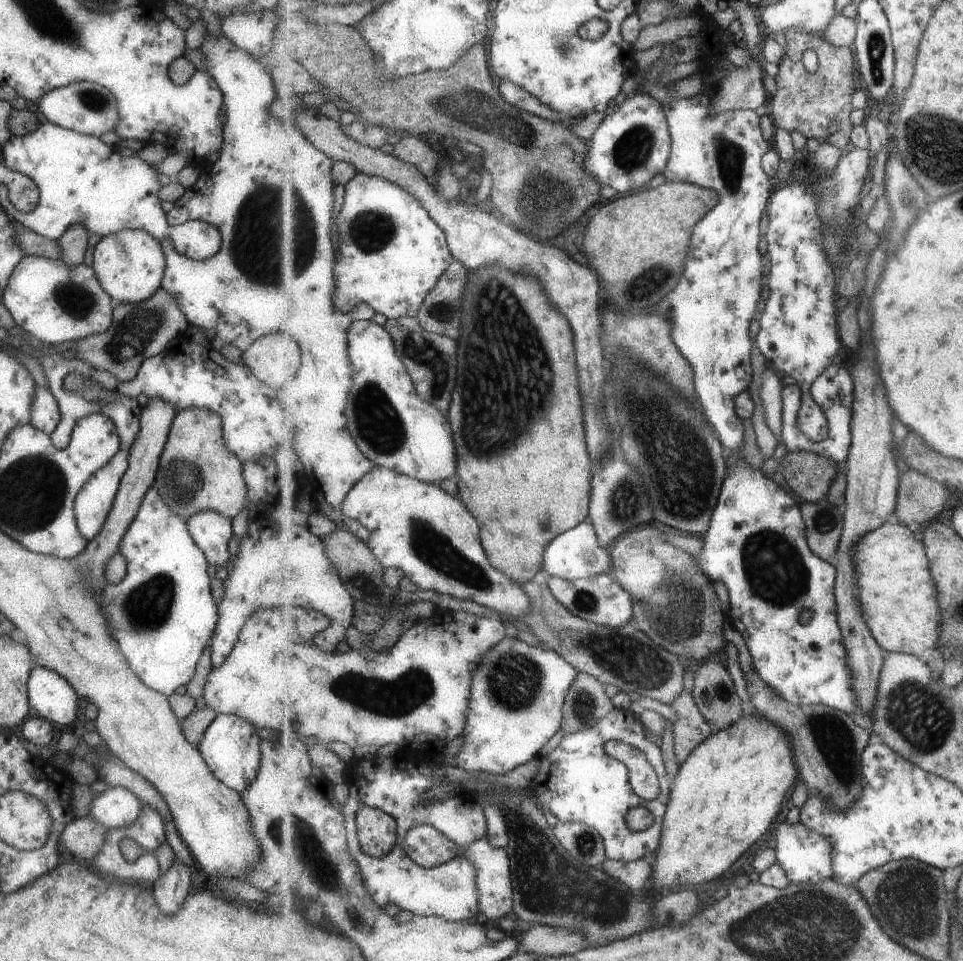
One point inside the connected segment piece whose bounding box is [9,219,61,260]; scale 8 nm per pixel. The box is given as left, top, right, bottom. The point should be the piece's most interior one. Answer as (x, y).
(31, 244)

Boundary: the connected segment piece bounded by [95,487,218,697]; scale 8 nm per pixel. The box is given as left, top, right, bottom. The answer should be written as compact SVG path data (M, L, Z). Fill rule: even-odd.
M150 487L145 492L137 513L133 516L131 524L127 526L127 530L125 530L125 534L123 534L119 542L118 552L121 553L121 556L123 556L127 563L125 577L117 584L105 582L105 584L101 586L101 592L95 594L95 596L97 596L97 604L99 604L101 612L103 612L103 618L107 620L107 632L109 632L109 636L117 642L117 648L119 648L123 660L125 660L125 666L129 666L129 670L135 674L135 678L139 678L149 690L155 690L155 692L159 692L161 696L170 696L179 686L186 686L193 677L197 660L203 648L205 648L205 644L207 644L207 640L209 640L209 636L211 636L211 632L213 632L218 619L216 604L213 602L209 591L210 580L209 576L207 576L208 565L206 564L205 556L191 539L186 528L186 522L183 522L177 514L171 514L171 512L165 508L163 500L157 496L157 490L153 487Z

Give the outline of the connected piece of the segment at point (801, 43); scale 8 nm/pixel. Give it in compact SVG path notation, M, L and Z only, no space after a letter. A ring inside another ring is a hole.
M791 29L784 33L788 49L786 50L785 58L778 65L778 75L776 76L777 92L773 94L769 101L768 114L771 116L774 127L777 129L785 130L786 132L799 132L806 139L816 139L821 145L825 142L837 146L837 148L848 150L850 145L849 138L853 133L854 126L850 118L851 98L853 98L853 64L855 64L855 52L851 52L849 47L837 47L821 34L807 33L806 31ZM807 50L815 51L818 58L818 69L815 73L807 72L807 68L803 66L803 52ZM833 122L838 123L839 130L835 134L829 134L829 126Z

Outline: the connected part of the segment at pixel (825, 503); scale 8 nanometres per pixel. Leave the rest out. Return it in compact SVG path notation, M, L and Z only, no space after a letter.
M828 496L815 502L800 505L806 525L809 546L819 558L831 562L839 550L843 528L845 528L846 505L831 504Z

